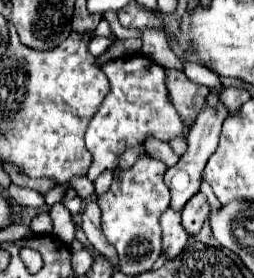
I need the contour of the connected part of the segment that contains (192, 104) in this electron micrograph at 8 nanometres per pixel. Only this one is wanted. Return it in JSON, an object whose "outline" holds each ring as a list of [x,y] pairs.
{"outline":[[[167,69],[167,89],[169,89],[171,101],[173,101],[175,109],[179,111],[181,119],[187,125],[193,125],[197,113],[201,111],[201,107],[205,103],[209,89],[189,81],[187,75],[177,69]]]}

